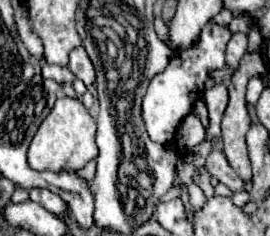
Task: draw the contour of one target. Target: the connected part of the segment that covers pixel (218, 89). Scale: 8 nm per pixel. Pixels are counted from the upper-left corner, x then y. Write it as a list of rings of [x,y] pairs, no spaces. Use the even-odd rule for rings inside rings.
[[[216,84],[204,92],[204,102],[208,108],[208,118],[210,126],[206,128],[206,138],[214,140],[220,136],[220,120],[228,104],[228,90],[224,84]]]

